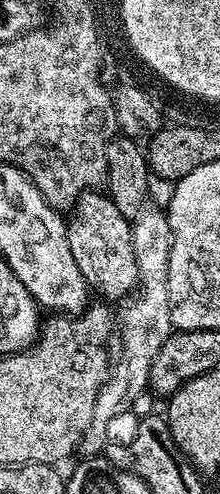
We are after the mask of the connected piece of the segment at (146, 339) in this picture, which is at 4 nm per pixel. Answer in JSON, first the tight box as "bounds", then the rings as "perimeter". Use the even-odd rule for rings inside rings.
{"bounds":[78,205,174,457],"perimeter":[[[145,205],[136,219],[131,220],[134,255],[138,261],[138,277],[140,285],[135,292],[133,303],[125,302],[124,308],[118,311],[118,343],[120,339],[120,360],[115,360],[108,380],[98,393],[98,401],[94,407],[94,417],[86,429],[78,448],[84,457],[96,457],[105,450],[109,442],[108,422],[115,415],[120,415],[131,403],[135,404],[140,396],[149,390],[148,378],[150,365],[154,365],[154,357],[158,357],[158,349],[166,345],[166,341],[174,334],[170,317],[170,249],[172,248],[172,230],[167,210],[160,211],[153,205]]]}

